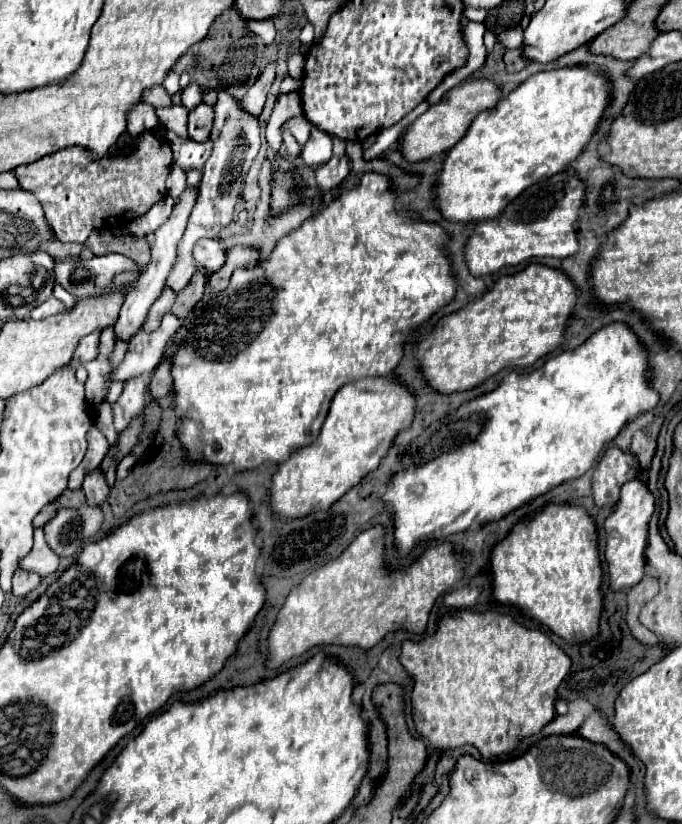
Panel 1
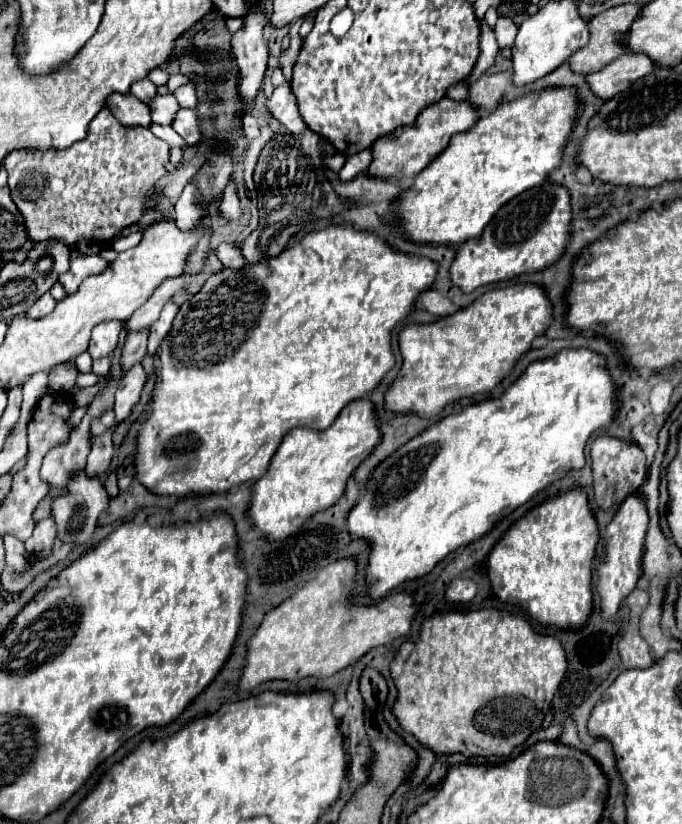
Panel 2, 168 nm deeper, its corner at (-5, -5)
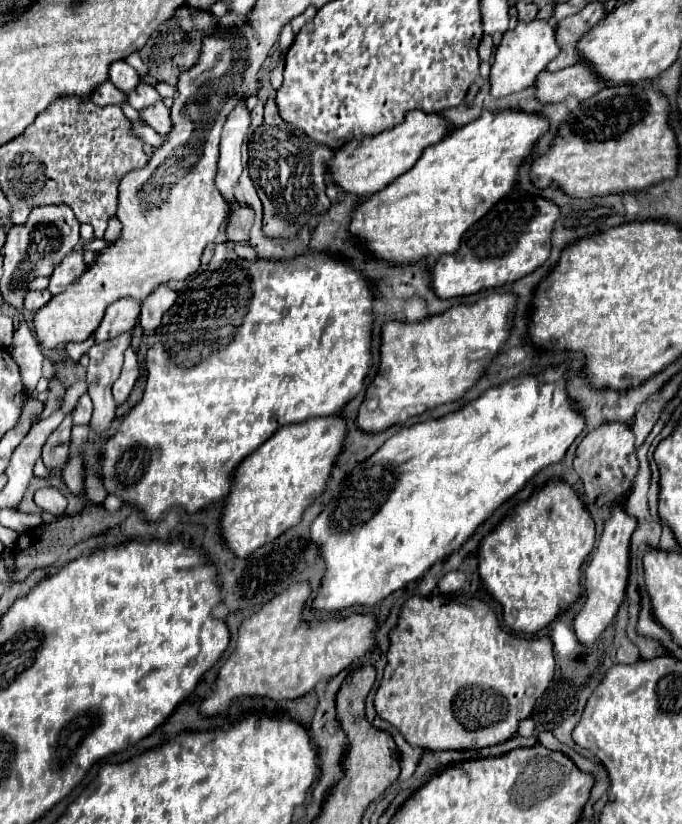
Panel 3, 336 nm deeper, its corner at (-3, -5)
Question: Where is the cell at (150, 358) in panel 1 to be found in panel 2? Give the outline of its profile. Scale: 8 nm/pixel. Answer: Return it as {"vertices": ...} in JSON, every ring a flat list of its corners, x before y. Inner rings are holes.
{"vertices":[[167,301,165,307,163,307,163,311,161,311,161,315,159,315,159,319,149,327,149,349,147,349,147,351,149,351,151,355,157,353,161,341,163,341,165,335,169,333,171,323,173,323,177,311,179,311,179,305,175,305,173,301]]}

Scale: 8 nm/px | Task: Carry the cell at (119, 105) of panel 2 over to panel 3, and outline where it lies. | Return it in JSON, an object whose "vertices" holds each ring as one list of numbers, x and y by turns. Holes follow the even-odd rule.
{"vertices":[[109,81,99,85,99,89,95,89,95,93,91,95,91,101,99,107,105,107,105,105,125,105,127,103,127,93,115,89,115,85,111,85]]}

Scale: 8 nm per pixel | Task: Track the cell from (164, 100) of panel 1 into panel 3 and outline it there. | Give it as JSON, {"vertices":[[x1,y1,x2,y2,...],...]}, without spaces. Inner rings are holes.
{"vertices":[[115,61,115,65,111,65,111,69,109,69,109,81,111,81,117,89,121,89,121,91,125,91,125,93,131,93,131,91,135,91,135,89,139,87,141,77,139,77,137,71,135,71,131,65,127,65,125,61]]}

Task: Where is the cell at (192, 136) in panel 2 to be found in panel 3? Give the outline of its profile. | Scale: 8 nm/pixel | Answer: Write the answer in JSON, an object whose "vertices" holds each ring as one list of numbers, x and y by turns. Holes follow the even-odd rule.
{"vertices":[[157,103,157,105,151,105,147,109,141,111,141,117,145,119,145,123,149,127,153,127,157,133,161,133,163,137,169,137,171,135,171,129,173,129,173,123,171,123,171,109,165,107,165,103]]}

